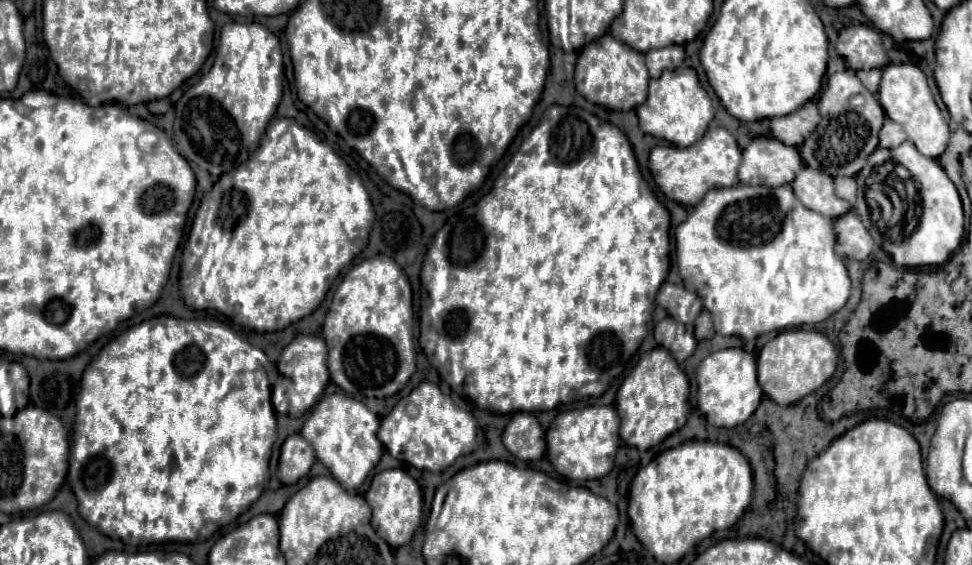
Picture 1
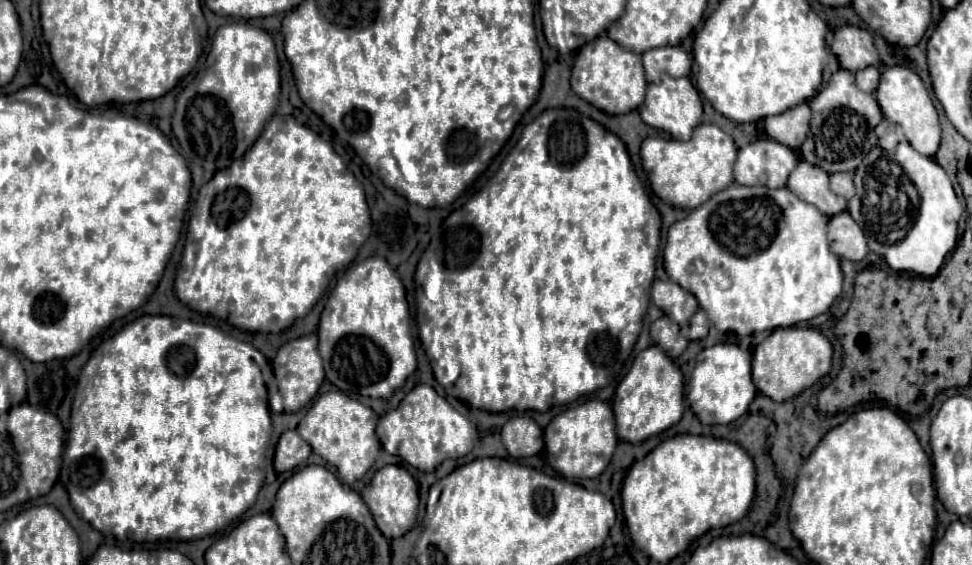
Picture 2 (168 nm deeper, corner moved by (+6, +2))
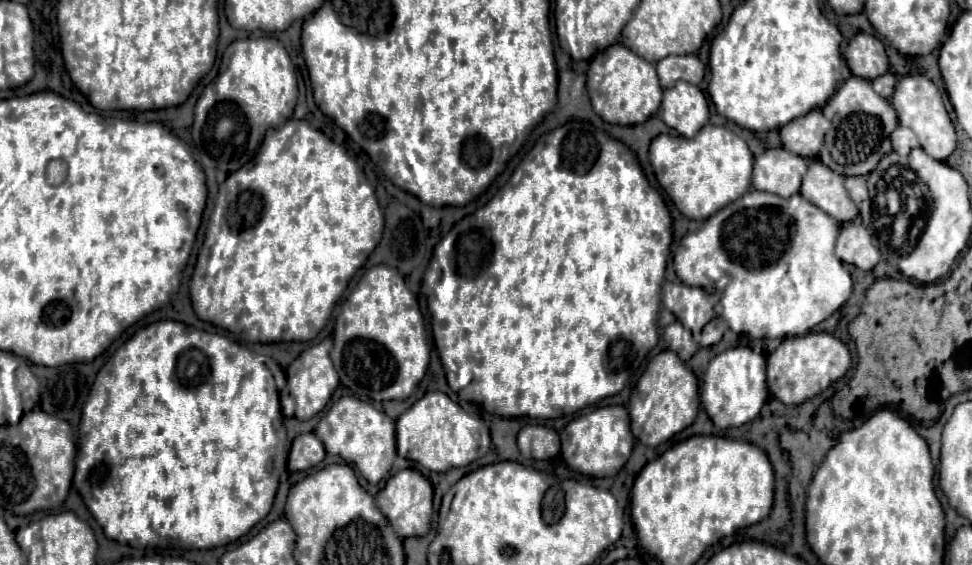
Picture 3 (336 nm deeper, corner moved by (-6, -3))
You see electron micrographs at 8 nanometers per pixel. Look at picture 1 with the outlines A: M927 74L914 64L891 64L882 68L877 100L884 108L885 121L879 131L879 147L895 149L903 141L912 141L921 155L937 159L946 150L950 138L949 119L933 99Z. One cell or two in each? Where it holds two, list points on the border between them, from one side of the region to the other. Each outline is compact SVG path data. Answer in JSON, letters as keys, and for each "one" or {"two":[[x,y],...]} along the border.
{"A":{"two":[[885,118],[888,117],[897,122],[904,129],[907,139]]}}

